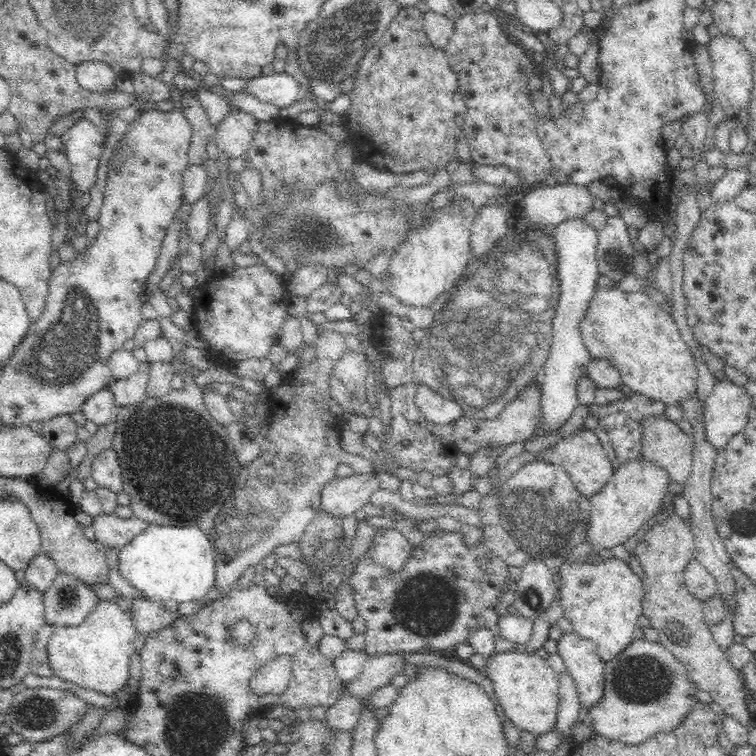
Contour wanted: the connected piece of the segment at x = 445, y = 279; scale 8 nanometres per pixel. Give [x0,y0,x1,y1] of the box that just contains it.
[380,196,478,307]

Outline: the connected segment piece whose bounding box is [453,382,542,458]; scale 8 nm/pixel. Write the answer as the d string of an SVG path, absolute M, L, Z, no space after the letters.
M534 382L524 387L496 418L477 419L462 416L455 420L453 425L456 449L470 458L478 450L486 450L486 448L503 448L504 450L514 443L526 442L533 437L536 426L540 424L540 410L542 410L540 389L537 382Z

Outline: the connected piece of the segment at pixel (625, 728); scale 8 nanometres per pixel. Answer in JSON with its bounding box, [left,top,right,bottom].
[588,639,696,745]

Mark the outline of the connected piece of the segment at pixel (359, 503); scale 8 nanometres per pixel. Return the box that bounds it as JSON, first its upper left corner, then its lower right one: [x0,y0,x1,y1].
[320,471,380,519]

